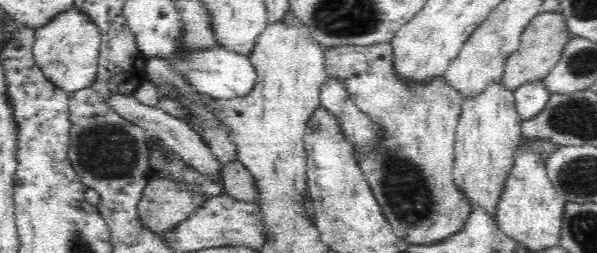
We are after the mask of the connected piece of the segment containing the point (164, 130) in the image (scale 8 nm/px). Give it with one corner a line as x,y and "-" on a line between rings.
115,94
113,98
109,98
109,105
113,107
113,110
120,116
126,118
135,125
143,128
150,136
158,136
162,138
166,146
169,146
178,156
189,164
194,170
199,172
199,175
211,179
211,183
217,183
223,188
224,183
224,166
219,157
217,157
210,148
209,145
204,142
203,135
186,124
183,120
175,118
161,108
151,108
150,106
143,106
139,104
139,101
133,96
122,96
122,94

